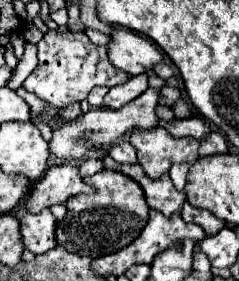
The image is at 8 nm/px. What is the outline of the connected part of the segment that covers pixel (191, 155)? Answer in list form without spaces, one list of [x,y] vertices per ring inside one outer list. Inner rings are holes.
[[[163,127],[151,131],[133,131],[131,145],[137,149],[137,159],[147,177],[159,179],[173,163],[193,165],[199,157],[199,141],[191,137],[173,137]]]

